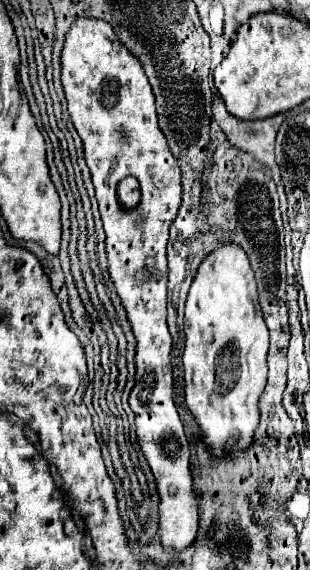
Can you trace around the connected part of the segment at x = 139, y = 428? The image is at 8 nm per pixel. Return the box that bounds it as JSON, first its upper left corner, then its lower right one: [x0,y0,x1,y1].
[60,18,198,552]

